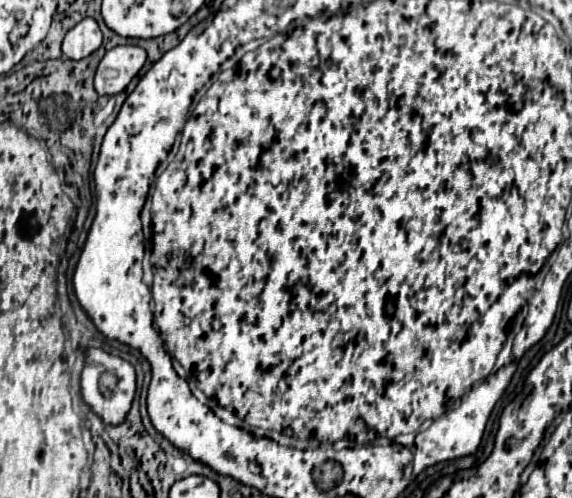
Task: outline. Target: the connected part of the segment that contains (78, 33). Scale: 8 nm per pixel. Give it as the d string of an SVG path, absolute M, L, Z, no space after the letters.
M85 17L81 23L77 23L63 39L63 53L71 59L83 59L89 57L93 51L101 47L103 33L93 17Z

